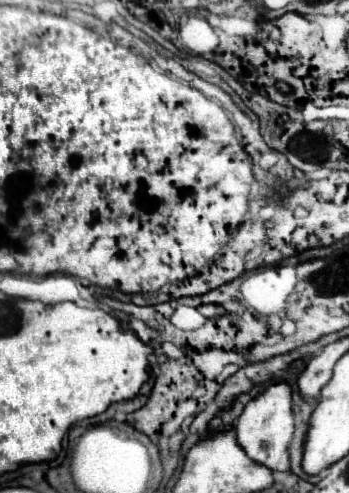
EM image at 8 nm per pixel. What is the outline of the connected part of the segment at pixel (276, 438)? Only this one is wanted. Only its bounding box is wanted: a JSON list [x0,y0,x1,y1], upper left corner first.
[236,380,294,472]

